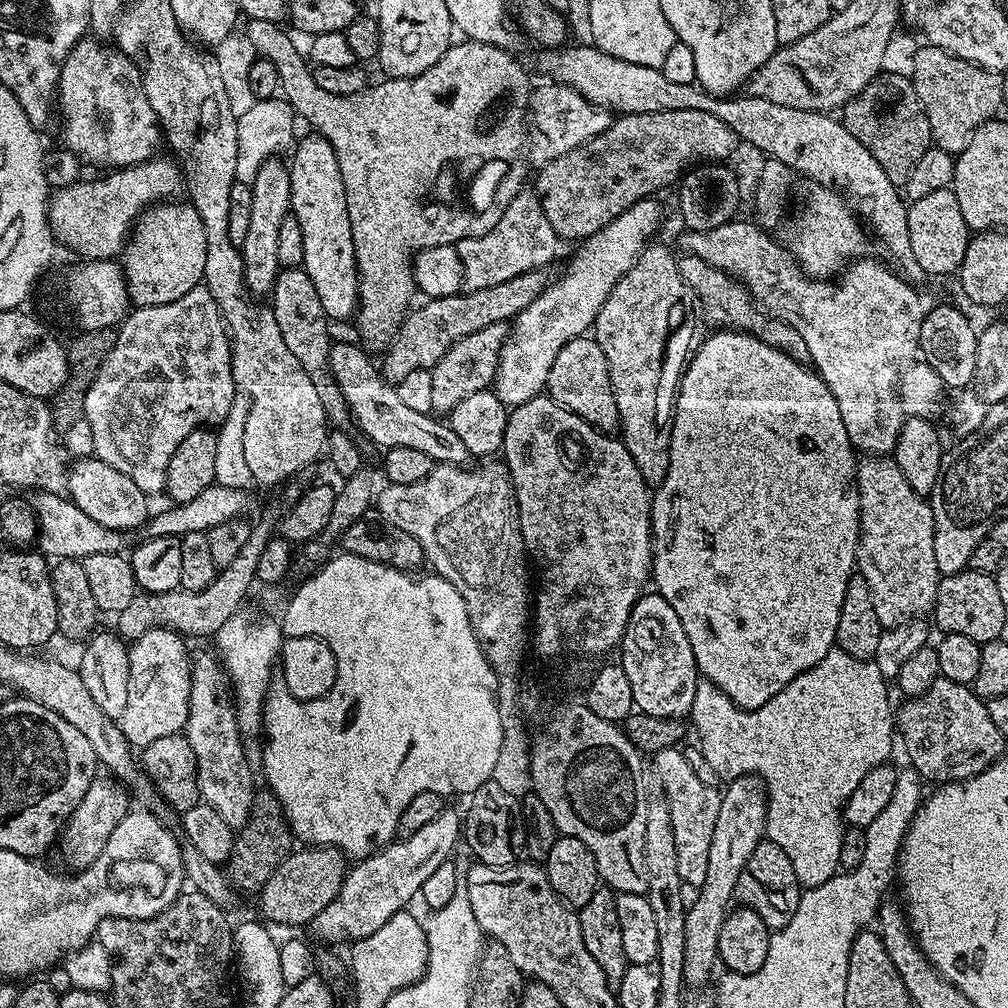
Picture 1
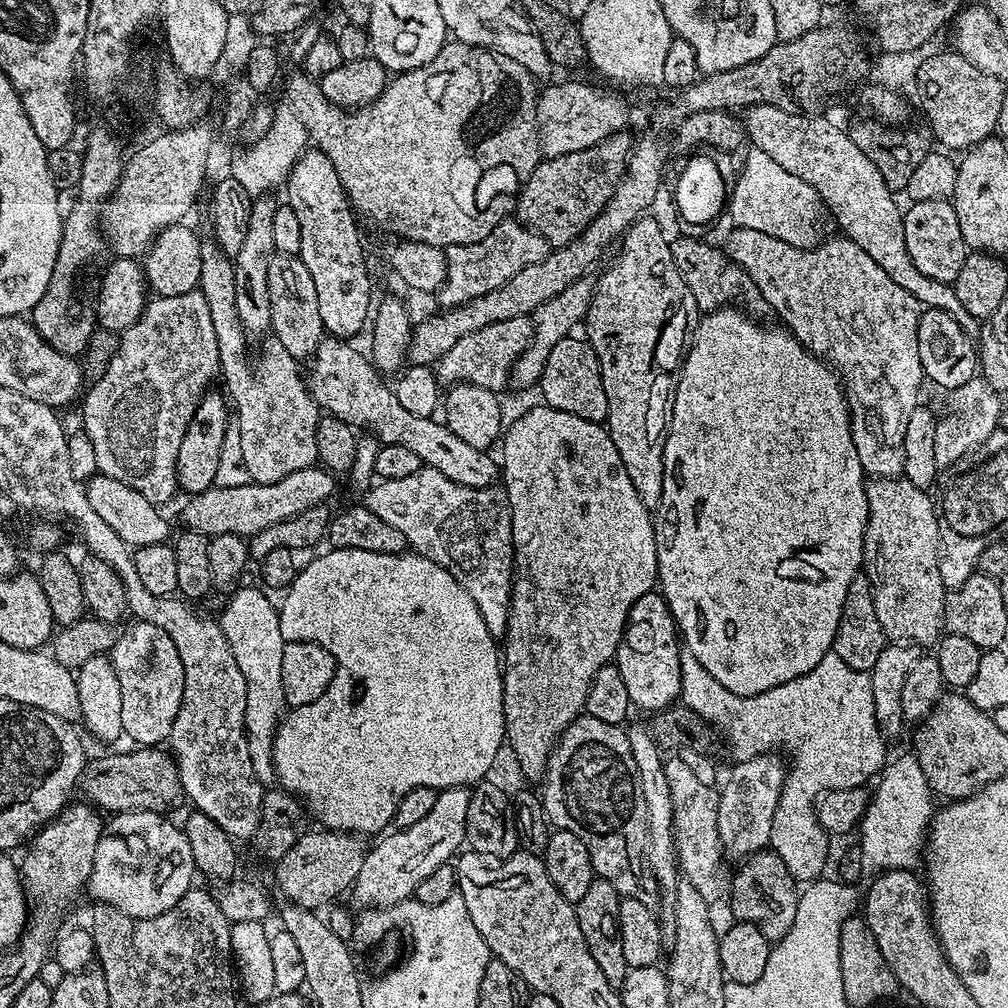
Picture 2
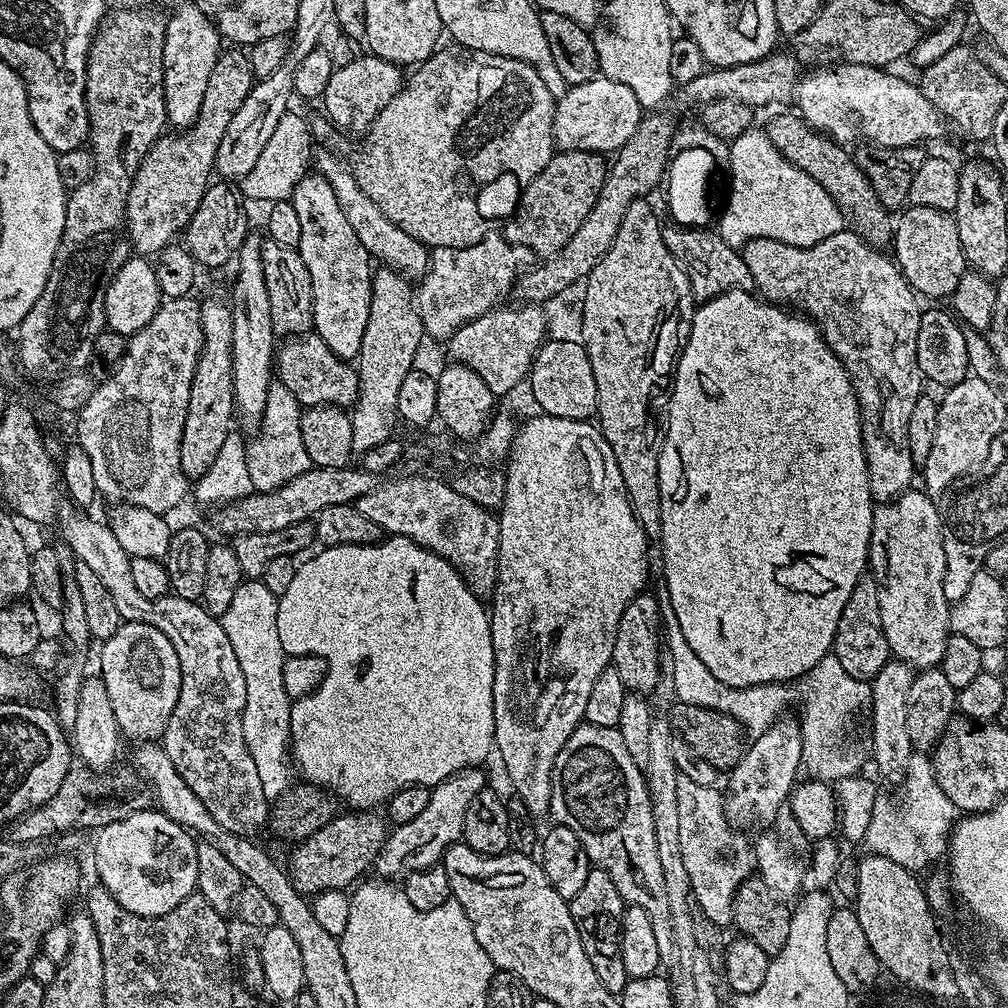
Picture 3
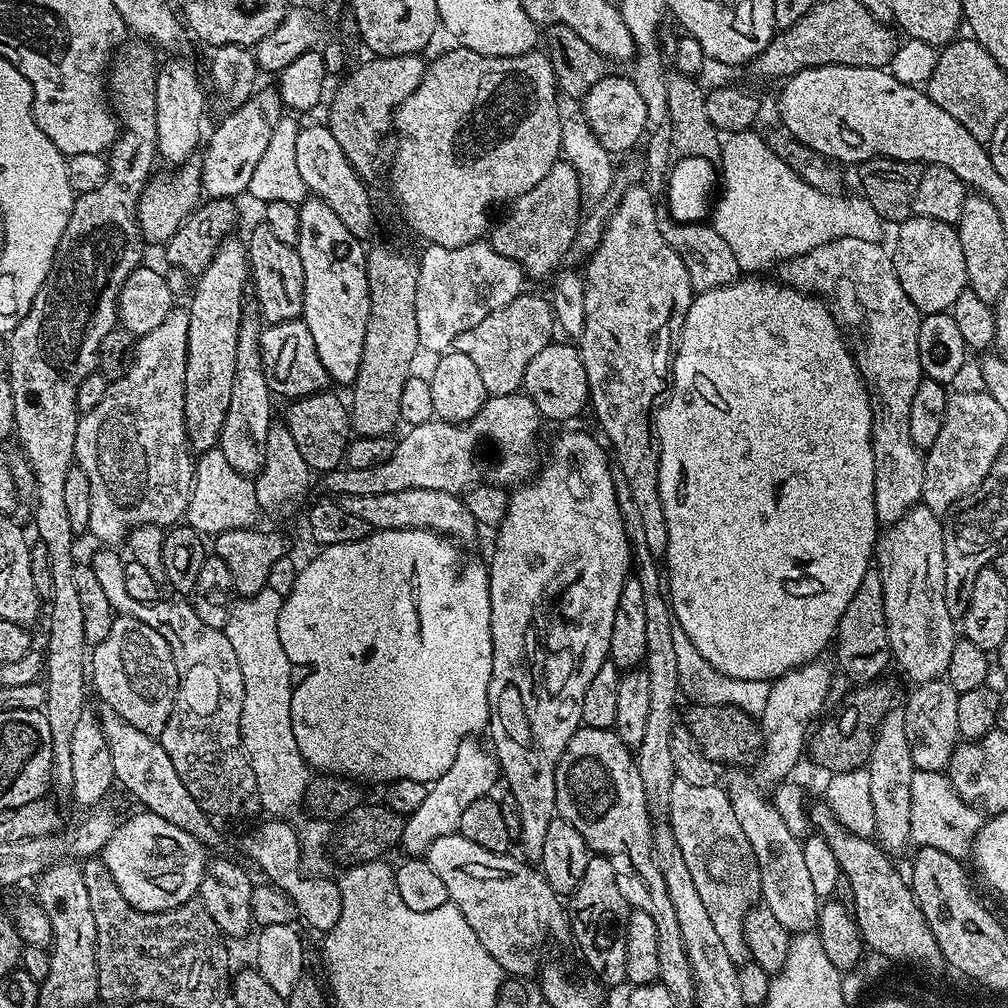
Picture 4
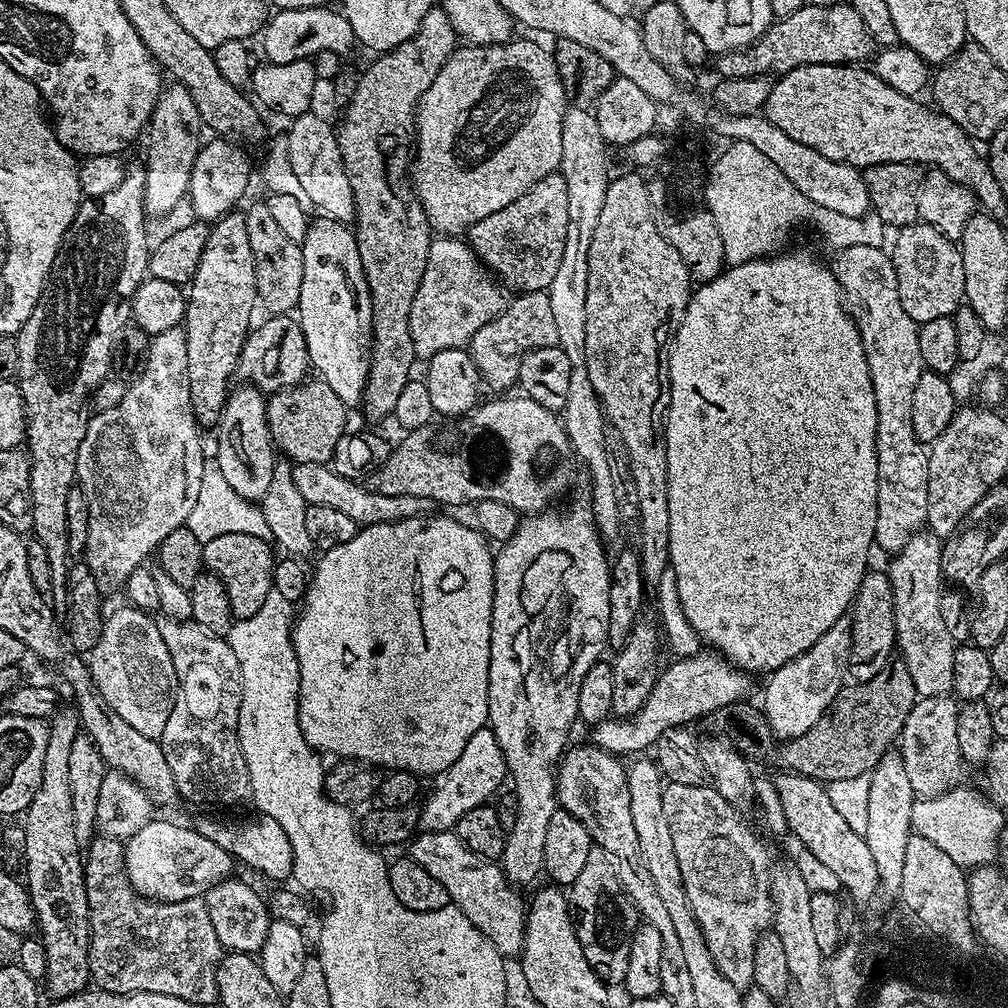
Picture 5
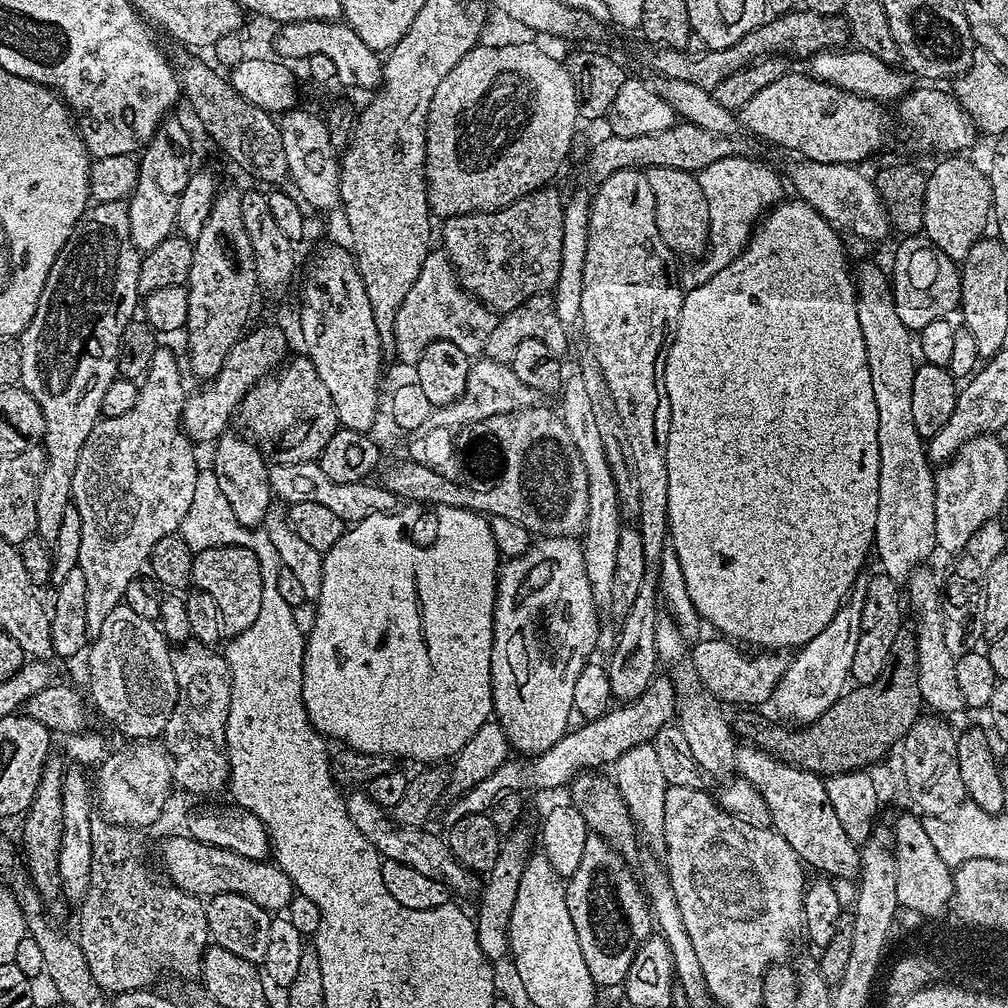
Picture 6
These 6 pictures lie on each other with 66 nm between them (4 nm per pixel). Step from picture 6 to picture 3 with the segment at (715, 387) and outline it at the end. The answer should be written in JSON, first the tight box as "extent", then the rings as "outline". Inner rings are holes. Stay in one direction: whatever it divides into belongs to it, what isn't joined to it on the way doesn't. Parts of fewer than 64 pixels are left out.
{"extent":[658,296,874,688],"outline":[[[715,296],[712,300],[703,301],[693,311],[692,328],[683,341],[682,351],[676,361],[666,405],[668,429],[663,429],[658,458],[662,510],[658,548],[663,553],[662,577],[668,587],[672,612],[676,615],[673,616],[674,623],[682,630],[682,634],[686,634],[690,650],[702,658],[706,670],[710,670],[718,682],[726,682],[726,686],[735,688],[749,688],[759,684],[799,681],[823,656],[832,652],[838,618],[842,618],[842,606],[846,606],[846,601],[850,599],[854,582],[858,582],[868,568],[874,501],[862,442],[860,403],[848,371],[828,349],[828,343],[824,341],[819,328],[803,315],[793,314],[763,298],[728,299],[732,298]]]}

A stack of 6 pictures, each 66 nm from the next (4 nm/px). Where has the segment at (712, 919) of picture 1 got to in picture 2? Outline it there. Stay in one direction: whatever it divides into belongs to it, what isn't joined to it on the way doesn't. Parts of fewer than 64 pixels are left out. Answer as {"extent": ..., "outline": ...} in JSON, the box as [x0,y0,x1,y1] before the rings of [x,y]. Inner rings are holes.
{"extent":[718,753,787,858],"outline":[[[777,753],[752,756],[736,762],[724,786],[719,789],[718,834],[723,851],[739,858],[763,851],[772,839],[774,812],[778,806],[787,765]]]}

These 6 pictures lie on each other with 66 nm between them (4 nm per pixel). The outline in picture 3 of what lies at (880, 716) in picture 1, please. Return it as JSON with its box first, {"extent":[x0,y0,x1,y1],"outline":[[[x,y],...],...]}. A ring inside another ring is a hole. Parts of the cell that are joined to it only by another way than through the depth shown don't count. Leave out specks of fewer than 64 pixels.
{"extent":[666,622,872,782],"outline":[[[674,622],[666,628],[666,652],[674,664],[674,690],[676,699],[681,704],[690,706],[706,706],[706,710],[718,710],[722,714],[730,714],[730,718],[737,720],[745,730],[752,734],[759,734],[767,730],[783,713],[788,704],[788,692],[783,683],[759,684],[749,688],[735,688],[726,686],[726,682],[718,682],[710,670],[694,650],[690,650],[690,642],[686,642],[686,634]],[[835,654],[823,656],[819,662],[813,666],[807,676],[803,677],[804,684],[804,705],[798,714],[799,723],[803,729],[803,771],[809,777],[825,782],[835,782],[847,776],[855,776],[861,771],[864,760],[866,764],[866,748],[860,745],[860,740],[855,736],[856,715],[860,711],[867,709],[872,703],[872,686],[869,681],[850,678],[846,670],[842,667],[842,662],[838,662]]]}

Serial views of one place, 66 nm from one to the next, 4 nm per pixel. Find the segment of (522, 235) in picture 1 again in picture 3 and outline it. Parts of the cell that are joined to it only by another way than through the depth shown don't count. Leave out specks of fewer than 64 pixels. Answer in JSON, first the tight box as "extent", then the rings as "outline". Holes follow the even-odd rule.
{"extent":[416,231,533,340],"outline":[[[499,231],[485,233],[480,242],[469,247],[431,249],[427,274],[421,277],[416,292],[425,335],[446,340],[462,325],[491,312],[503,301],[500,299],[513,291],[521,274],[531,267],[533,258],[528,248],[509,243]]]}

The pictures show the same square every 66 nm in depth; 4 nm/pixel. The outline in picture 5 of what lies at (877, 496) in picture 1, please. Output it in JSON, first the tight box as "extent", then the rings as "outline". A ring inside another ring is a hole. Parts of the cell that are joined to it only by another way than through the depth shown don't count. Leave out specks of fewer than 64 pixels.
{"extent":[886,530,958,697],"outline":[[[921,530],[889,560],[892,561],[886,565],[886,571],[894,590],[894,626],[899,659],[904,660],[910,669],[917,697],[949,695],[958,644],[952,640],[942,618],[945,583],[941,537]]]}

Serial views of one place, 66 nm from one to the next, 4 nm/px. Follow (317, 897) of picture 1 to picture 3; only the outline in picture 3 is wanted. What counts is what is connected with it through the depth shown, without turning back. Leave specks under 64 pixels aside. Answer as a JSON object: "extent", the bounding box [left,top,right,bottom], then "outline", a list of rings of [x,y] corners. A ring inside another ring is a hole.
{"extent":[286,810,390,898],"outline":[[[348,810],[345,813],[345,816],[344,813],[335,816],[326,826],[309,831],[297,843],[301,844],[286,863],[289,879],[305,897],[312,898],[322,891],[351,889],[380,857],[390,831],[387,819],[376,810]]]}

